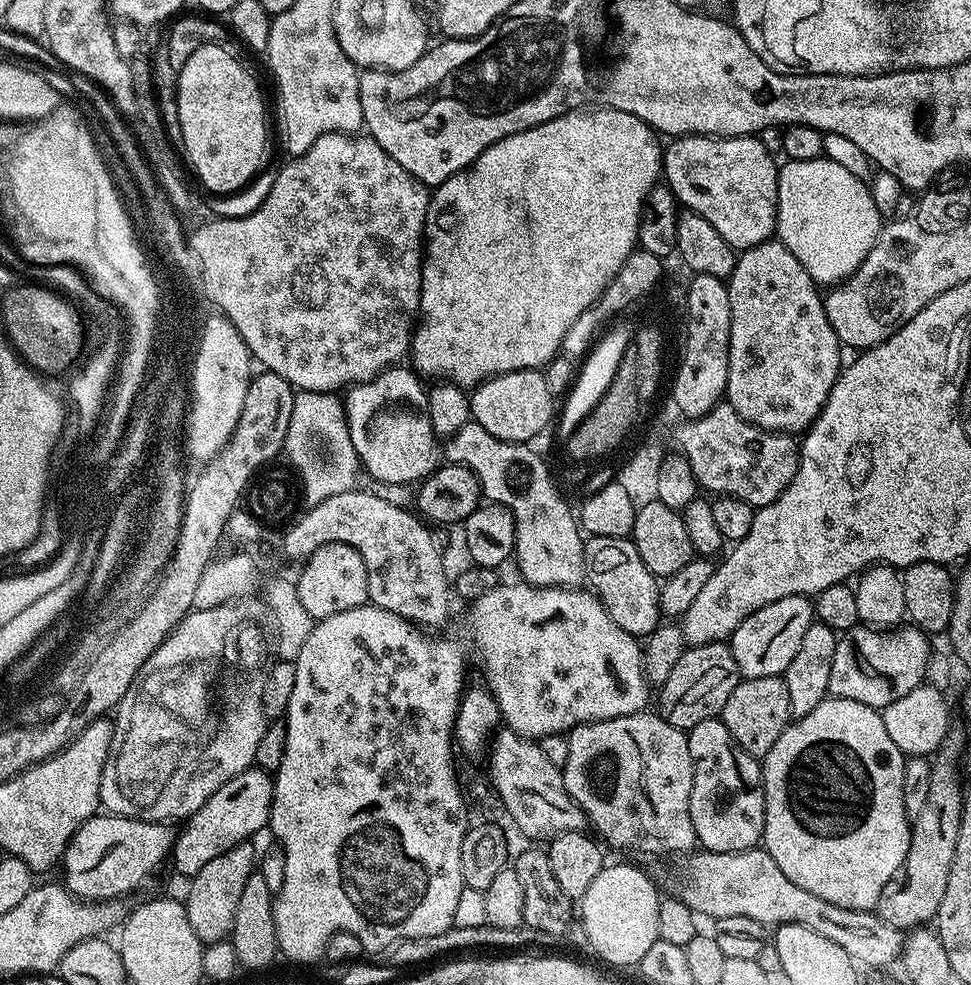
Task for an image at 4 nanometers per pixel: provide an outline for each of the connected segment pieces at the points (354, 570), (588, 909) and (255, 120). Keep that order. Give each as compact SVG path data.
M324 544L313 556L308 557L300 577L295 577L298 599L303 609L314 621L330 618L342 610L354 610L369 603L370 589L362 554L348 544Z
M609 863L590 882L590 890L578 902L578 924L584 927L588 944L608 964L639 965L640 959L660 939L658 906L661 893L656 893L652 880L632 864Z
M223 43L203 44L190 54L186 66L175 77L176 113L182 126L183 155L188 155L196 176L212 194L229 194L240 191L260 172L264 160L264 147L268 144L268 128L264 125L264 100L256 80L240 65L236 56L224 49Z

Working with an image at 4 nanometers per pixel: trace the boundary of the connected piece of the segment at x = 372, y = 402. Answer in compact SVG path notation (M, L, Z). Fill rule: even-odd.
M402 367L385 368L372 380L351 385L342 401L350 442L363 471L384 484L415 485L436 471L441 463L440 448L428 421L425 385L420 385L421 377L411 367Z

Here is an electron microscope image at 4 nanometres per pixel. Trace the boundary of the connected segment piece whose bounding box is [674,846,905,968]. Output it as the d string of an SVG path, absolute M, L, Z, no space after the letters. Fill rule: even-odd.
M763 847L745 852L696 850L685 860L688 861L676 872L674 894L701 917L712 916L713 921L754 918L754 922L765 926L801 924L822 934L822 938L830 938L830 942L838 942L853 962L868 968L880 968L891 960L901 959L905 938L901 929L890 926L875 911L846 910L826 902L826 898L818 898L818 894L810 894L810 890L802 890L802 886L790 882L778 870L778 862Z

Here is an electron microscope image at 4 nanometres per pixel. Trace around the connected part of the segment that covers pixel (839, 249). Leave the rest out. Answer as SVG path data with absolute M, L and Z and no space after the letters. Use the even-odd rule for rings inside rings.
M827 158L785 159L783 163L778 168L775 235L786 246L786 250L790 250L790 254L802 262L806 274L810 274L817 285L835 286L853 276L880 237L882 217L872 197L872 189L865 181L850 174L850 170L845 170L838 166L838 162Z

